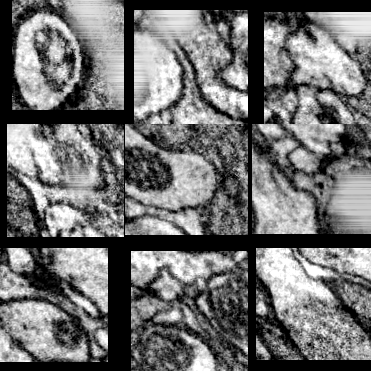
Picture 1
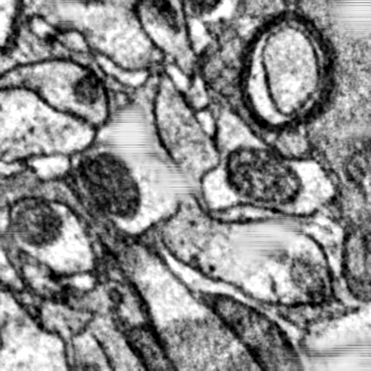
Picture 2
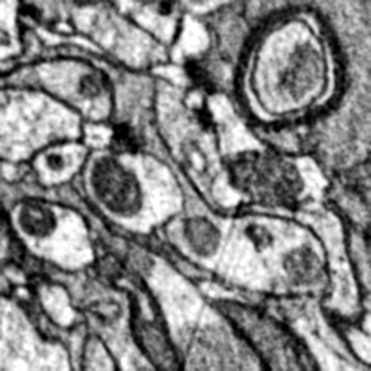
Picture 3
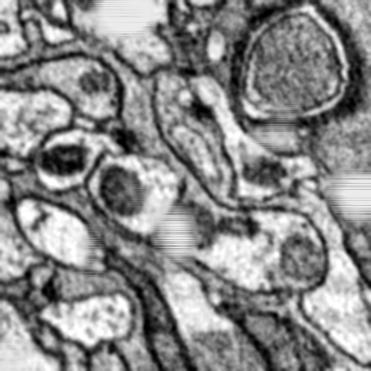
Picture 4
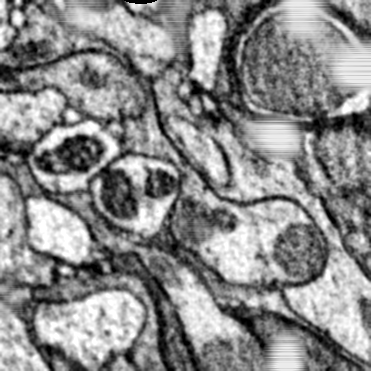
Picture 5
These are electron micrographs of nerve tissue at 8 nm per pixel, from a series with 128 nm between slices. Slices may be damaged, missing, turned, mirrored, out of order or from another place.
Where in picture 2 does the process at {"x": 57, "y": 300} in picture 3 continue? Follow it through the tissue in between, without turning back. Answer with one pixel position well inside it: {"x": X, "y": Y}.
{"x": 37, "y": 278}

